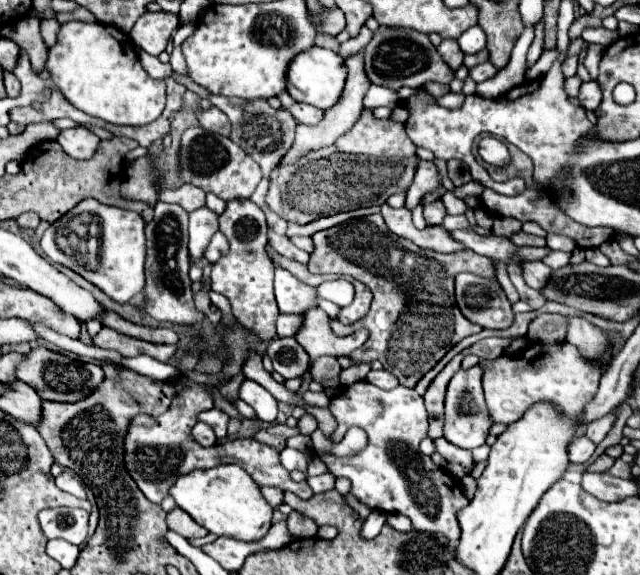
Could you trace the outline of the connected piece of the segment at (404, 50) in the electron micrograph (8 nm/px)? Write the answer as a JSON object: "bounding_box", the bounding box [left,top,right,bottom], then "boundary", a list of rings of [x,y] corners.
{"bounding_box":[364,26,456,90],"boundary":[[[380,26],[374,32],[374,38],[370,40],[370,44],[366,46],[364,64],[366,64],[366,74],[372,84],[380,84],[392,90],[398,90],[400,86],[420,88],[430,80],[440,82],[440,84],[450,84],[456,78],[454,70],[442,60],[436,46],[430,42],[428,34],[422,34],[410,28]]]}

